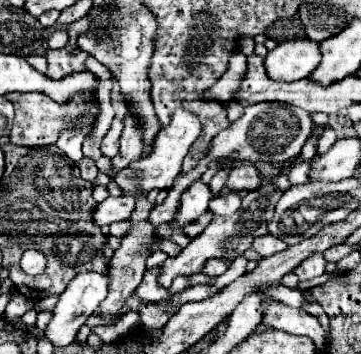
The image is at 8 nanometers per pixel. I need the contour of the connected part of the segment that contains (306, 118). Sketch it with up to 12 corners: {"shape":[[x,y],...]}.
{"shape":[[248,106],[218,132],[194,172],[178,174],[150,222],[174,220],[178,196],[214,160],[282,164],[314,124],[302,108]]}

